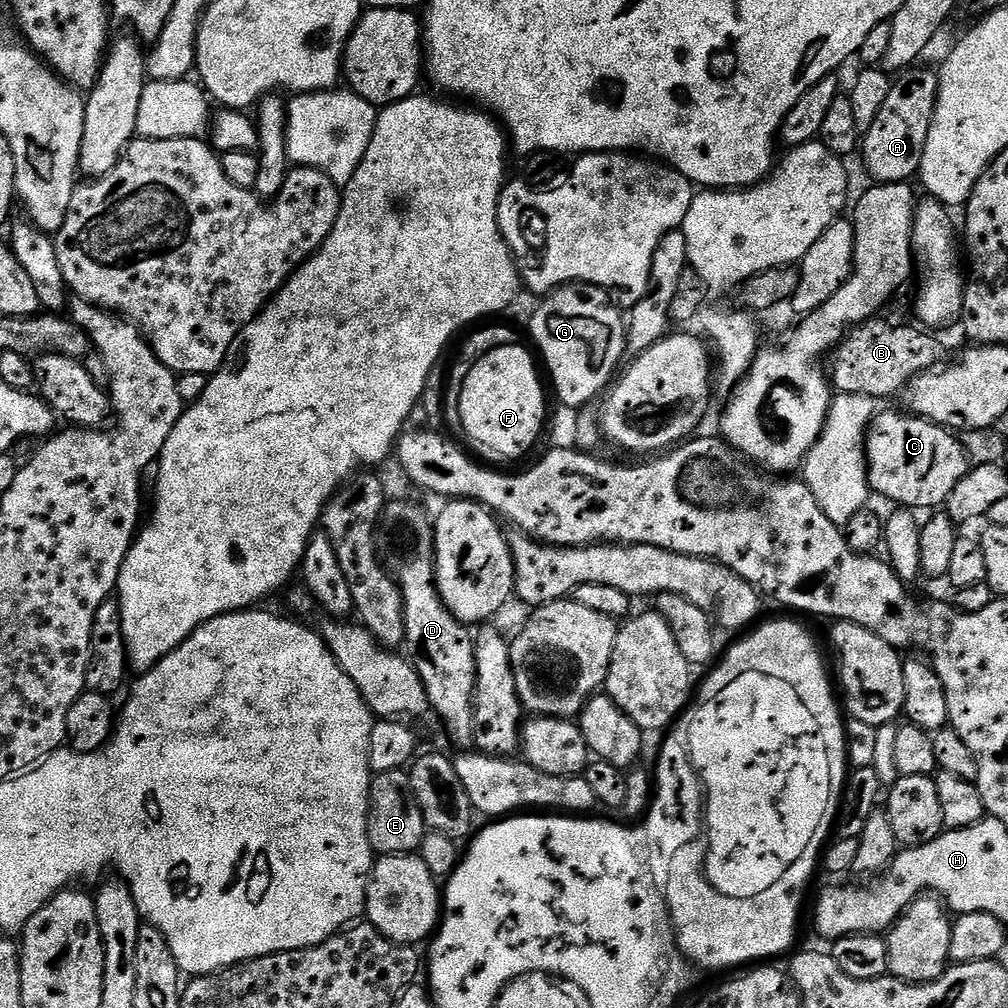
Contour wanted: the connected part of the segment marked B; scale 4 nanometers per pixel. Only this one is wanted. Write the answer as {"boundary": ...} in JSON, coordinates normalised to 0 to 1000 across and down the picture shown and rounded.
{"boundary":[[[873,316],[849,322],[824,350],[823,381],[830,390],[859,391],[870,399],[877,399],[880,393],[889,393],[892,389],[894,392],[908,373],[923,368],[938,356],[937,341],[929,334],[932,332],[913,323],[892,325]]]}

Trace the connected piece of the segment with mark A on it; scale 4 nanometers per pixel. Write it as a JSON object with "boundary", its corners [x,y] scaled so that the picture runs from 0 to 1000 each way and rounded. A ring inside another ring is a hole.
{"boundary":[[[906,65],[890,74],[885,88],[867,117],[867,125],[855,135],[857,163],[864,177],[871,183],[896,183],[904,180],[913,170],[915,153],[919,149],[919,137],[929,108],[929,94],[933,77],[928,70]]]}

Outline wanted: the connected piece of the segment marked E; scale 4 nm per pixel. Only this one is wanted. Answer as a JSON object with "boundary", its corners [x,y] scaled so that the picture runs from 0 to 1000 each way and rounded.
{"boundary":[[[401,762],[370,769],[369,788],[365,792],[365,830],[370,846],[377,849],[404,849],[416,846],[423,818],[419,804],[405,785],[405,766]]]}

